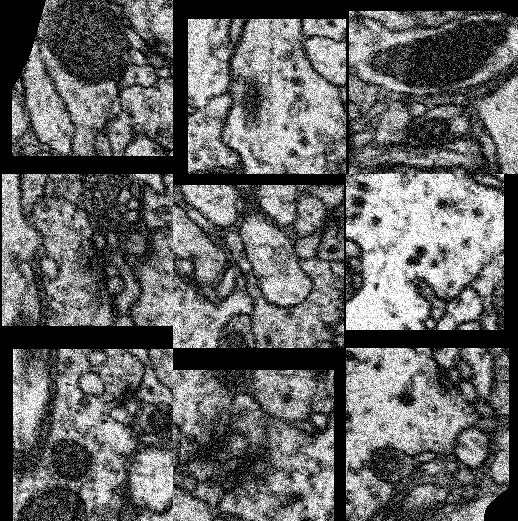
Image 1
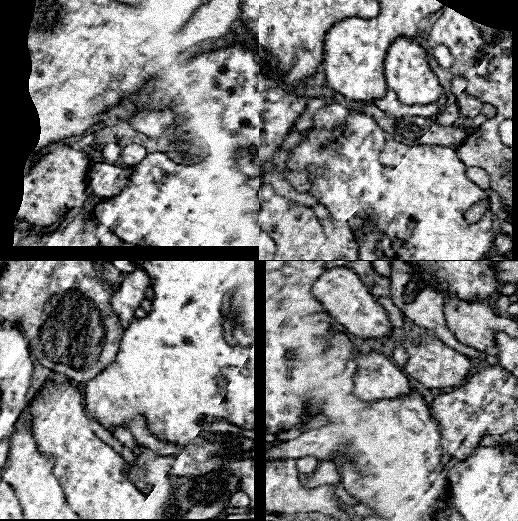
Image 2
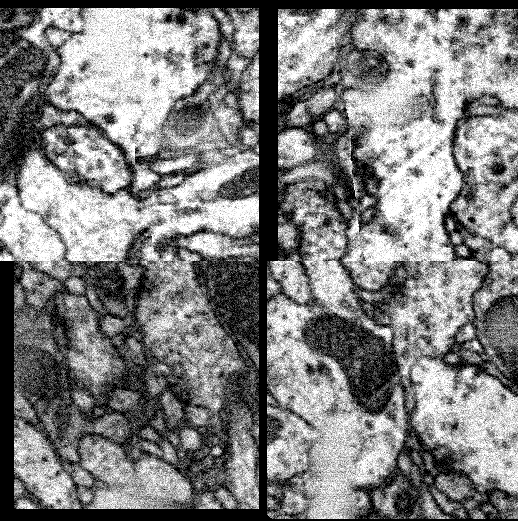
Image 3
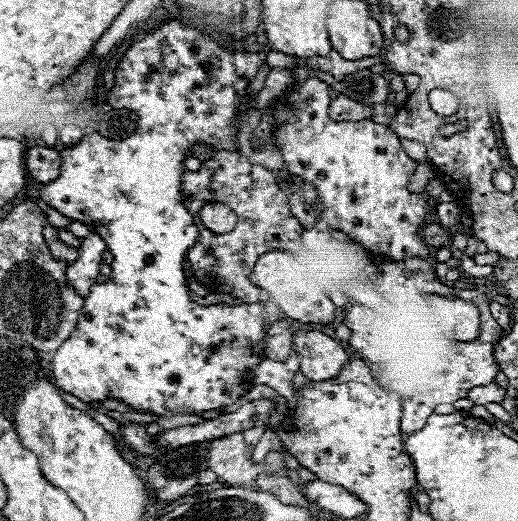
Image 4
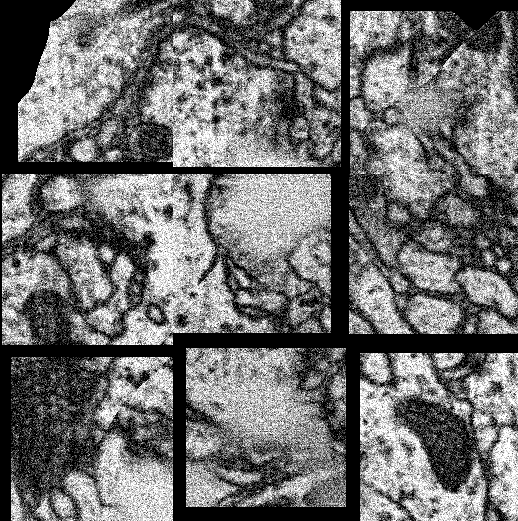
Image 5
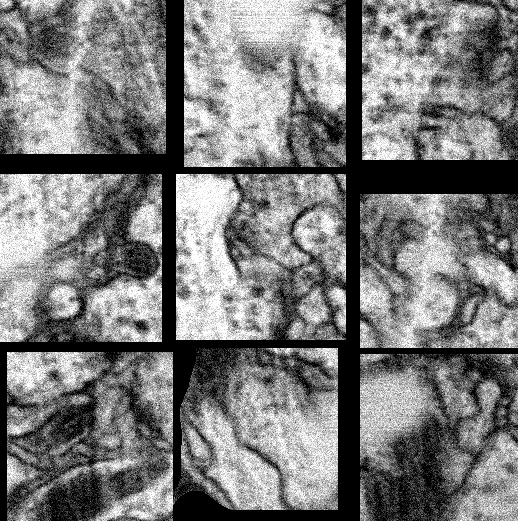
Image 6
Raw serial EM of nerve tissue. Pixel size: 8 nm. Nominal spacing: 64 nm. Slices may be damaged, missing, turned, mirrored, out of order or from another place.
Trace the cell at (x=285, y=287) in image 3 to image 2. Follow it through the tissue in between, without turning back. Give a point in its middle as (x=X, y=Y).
(x=377, y=380)

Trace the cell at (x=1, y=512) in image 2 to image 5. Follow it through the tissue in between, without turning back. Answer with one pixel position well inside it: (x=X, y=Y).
(x=65, y=506)

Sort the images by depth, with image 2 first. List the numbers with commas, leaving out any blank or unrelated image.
2, 4, 1, 6, 5, 3

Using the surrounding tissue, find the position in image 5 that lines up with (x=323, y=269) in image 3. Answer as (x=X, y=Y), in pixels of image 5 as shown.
(x=390, y=327)

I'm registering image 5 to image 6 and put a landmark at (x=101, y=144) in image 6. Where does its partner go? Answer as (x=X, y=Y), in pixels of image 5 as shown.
(x=469, y=203)

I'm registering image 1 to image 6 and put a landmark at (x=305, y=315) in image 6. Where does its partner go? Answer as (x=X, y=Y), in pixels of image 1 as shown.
(x=321, y=208)

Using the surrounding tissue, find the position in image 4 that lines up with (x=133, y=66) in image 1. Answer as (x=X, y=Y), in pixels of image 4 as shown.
(x=495, y=400)

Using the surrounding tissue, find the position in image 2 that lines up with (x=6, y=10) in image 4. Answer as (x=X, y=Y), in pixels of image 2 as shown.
(x=83, y=23)

